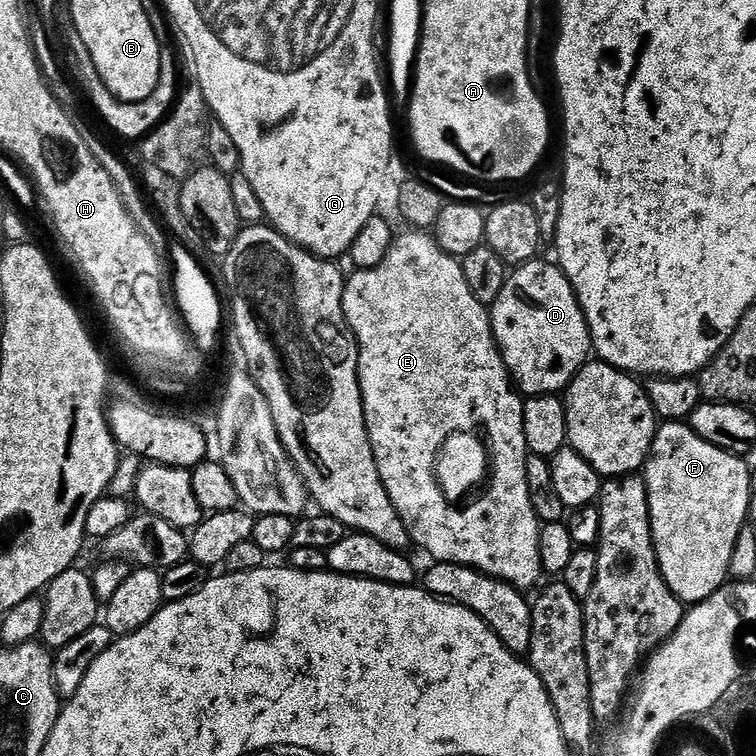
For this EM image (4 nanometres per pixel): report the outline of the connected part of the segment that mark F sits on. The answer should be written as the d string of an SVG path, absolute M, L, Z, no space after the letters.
M664 422L657 427L656 437L652 443L652 455L648 457L646 465L646 479L648 482L648 505L652 518L652 537L656 543L656 557L660 563L660 572L664 581L670 586L670 590L685 605L701 604L706 598L710 598L719 588L724 587L730 576L730 560L734 554L734 546L740 537L740 531L749 523L748 511L752 508L752 472L748 469L749 461L743 456L737 456L734 452L728 452L724 448L714 446L706 442L698 433L684 422Z

